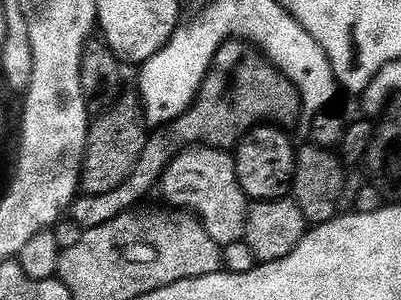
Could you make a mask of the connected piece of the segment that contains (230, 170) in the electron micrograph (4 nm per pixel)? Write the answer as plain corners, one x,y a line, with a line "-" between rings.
207,146
180,151
164,172
163,188
166,199
173,200
176,204
193,204
197,208
195,211
206,225
213,241
221,240
224,244
232,244
243,237
250,201
238,182
238,170
231,151

